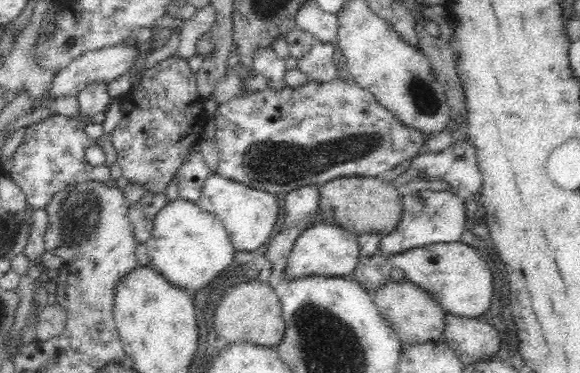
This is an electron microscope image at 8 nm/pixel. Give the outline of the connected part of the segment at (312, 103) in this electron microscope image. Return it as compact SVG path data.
M350 76L336 77L324 83L310 80L298 88L266 88L252 95L244 96L240 92L225 104L214 106L212 117L216 119L214 144L220 157L217 173L273 195L285 195L309 184L320 186L338 176L378 177L382 172L414 159L430 138L430 135L398 121Z

